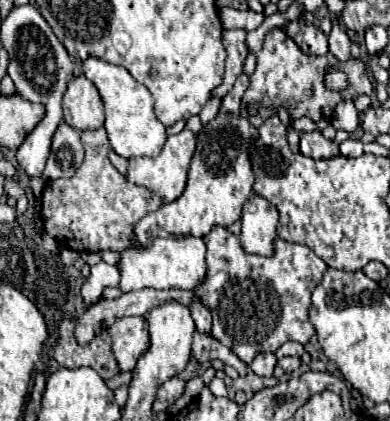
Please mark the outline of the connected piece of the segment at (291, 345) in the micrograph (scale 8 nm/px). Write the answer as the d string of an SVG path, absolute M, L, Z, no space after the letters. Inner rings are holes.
M288 341L288 343L284 343L284 345L276 351L276 357L278 357L278 359L280 359L280 357L286 357L286 355L292 355L292 357L302 357L302 353L304 353L304 347L302 347L300 343Z

